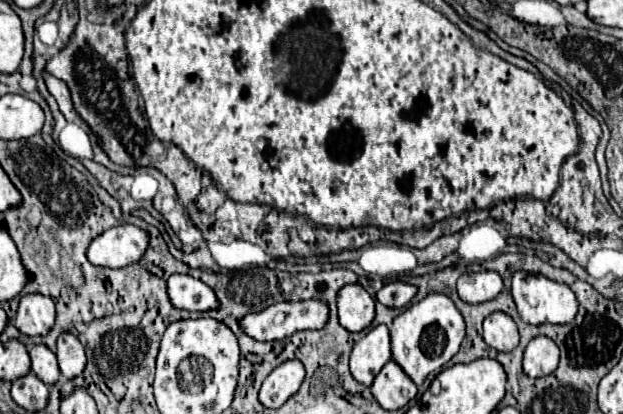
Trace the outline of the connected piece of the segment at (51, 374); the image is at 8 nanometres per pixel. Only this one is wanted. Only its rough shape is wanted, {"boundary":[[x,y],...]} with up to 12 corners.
{"boundary":[[45,345],[31,351],[31,371],[45,383],[59,381],[59,365]]}

